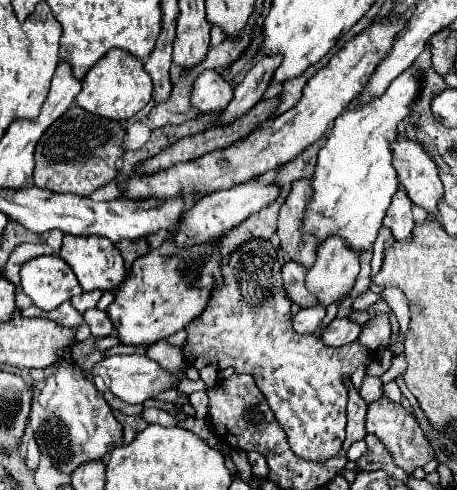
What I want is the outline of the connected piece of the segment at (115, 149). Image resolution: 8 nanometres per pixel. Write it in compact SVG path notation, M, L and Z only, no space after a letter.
M71 105L39 139L35 149L35 173L33 181L41 189L55 193L73 193L89 197L95 189L107 185L117 175L117 161L123 157L123 139L127 133L127 121L107 121L97 117L79 105Z

